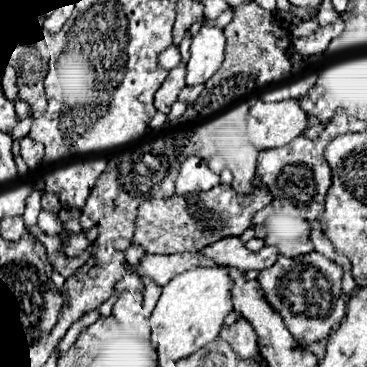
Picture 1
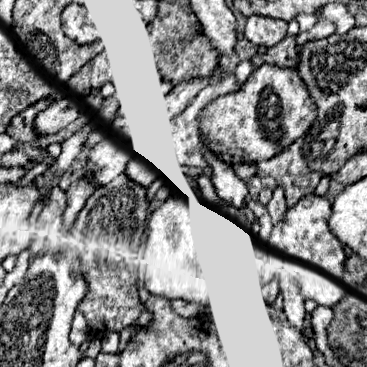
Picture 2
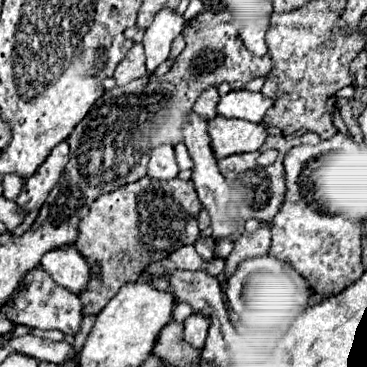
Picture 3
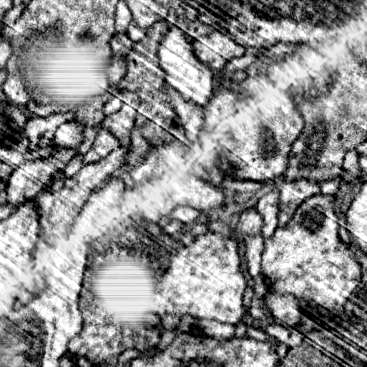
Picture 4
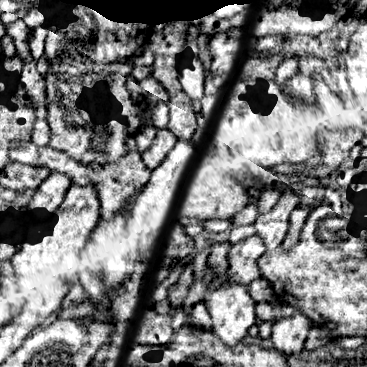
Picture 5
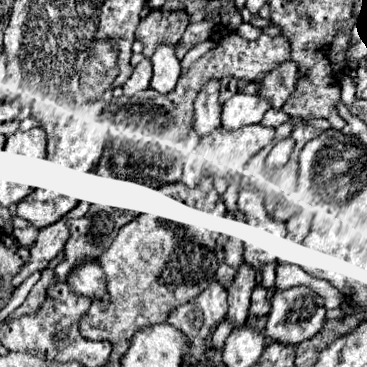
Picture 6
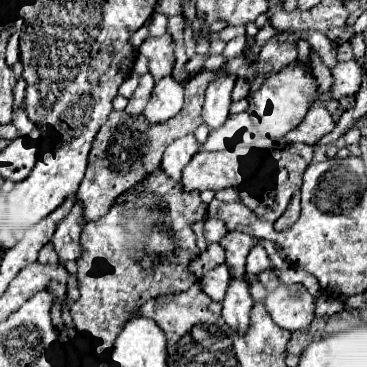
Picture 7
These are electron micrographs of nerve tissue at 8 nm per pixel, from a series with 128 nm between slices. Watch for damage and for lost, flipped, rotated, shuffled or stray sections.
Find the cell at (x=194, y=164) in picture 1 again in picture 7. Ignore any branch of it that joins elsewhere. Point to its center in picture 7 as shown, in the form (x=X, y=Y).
(x=180, y=153)

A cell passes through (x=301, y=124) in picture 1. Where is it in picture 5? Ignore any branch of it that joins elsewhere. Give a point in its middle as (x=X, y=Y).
(x=220, y=198)

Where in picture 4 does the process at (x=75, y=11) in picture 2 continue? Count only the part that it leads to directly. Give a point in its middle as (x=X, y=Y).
(x=121, y=44)

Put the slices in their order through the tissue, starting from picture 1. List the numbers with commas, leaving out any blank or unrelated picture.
1, 3, 6, 7, 5, 4, 2

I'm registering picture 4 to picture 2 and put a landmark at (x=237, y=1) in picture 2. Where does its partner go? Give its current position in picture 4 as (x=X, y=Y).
(x=205, y=38)

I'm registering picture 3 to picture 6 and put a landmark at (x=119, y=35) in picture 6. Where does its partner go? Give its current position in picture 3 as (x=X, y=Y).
(x=110, y=21)

